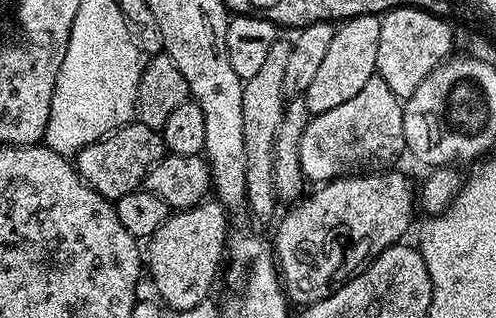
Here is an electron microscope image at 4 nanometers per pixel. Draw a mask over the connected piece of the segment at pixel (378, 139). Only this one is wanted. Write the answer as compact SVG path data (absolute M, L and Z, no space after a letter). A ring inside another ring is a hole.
M375 74L354 98L332 110L312 115L300 138L299 148L300 168L306 179L322 184L338 179L363 164L390 167L395 156L403 156L406 151L404 112L402 99L394 94L381 76Z

